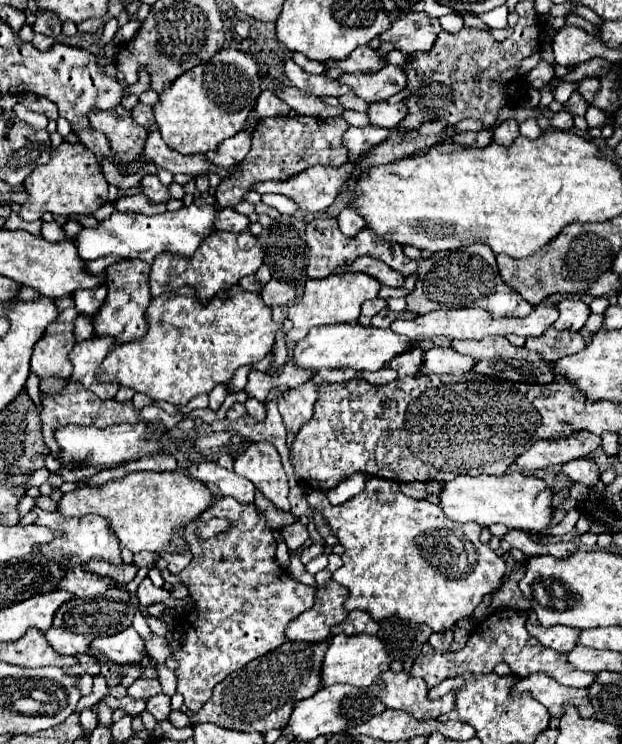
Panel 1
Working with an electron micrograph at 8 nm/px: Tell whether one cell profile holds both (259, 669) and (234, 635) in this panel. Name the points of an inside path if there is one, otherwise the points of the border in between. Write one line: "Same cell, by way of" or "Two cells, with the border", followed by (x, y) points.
Two cells, with the border (236, 671), (244, 668), (244, 666), (253, 662), (256, 658), (271, 652)

